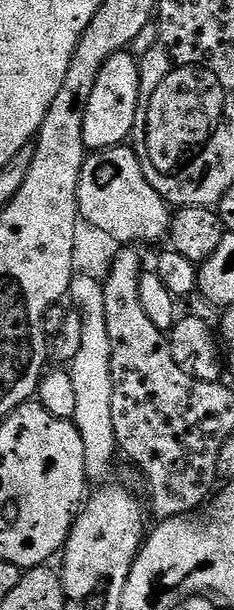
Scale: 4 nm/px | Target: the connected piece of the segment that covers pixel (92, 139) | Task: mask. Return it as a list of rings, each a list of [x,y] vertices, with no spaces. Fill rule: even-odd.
[[[128,52],[110,56],[110,60],[106,60],[106,64],[102,64],[102,72],[98,72],[98,84],[94,84],[94,93],[90,95],[90,104],[86,104],[86,116],[82,124],[82,136],[84,137],[85,147],[89,151],[105,150],[111,146],[127,143],[132,137],[136,110],[141,105],[139,61]]]

